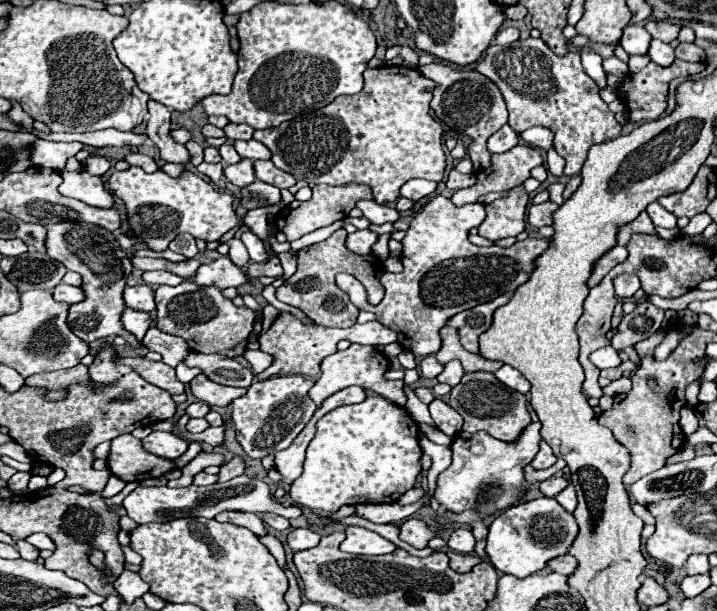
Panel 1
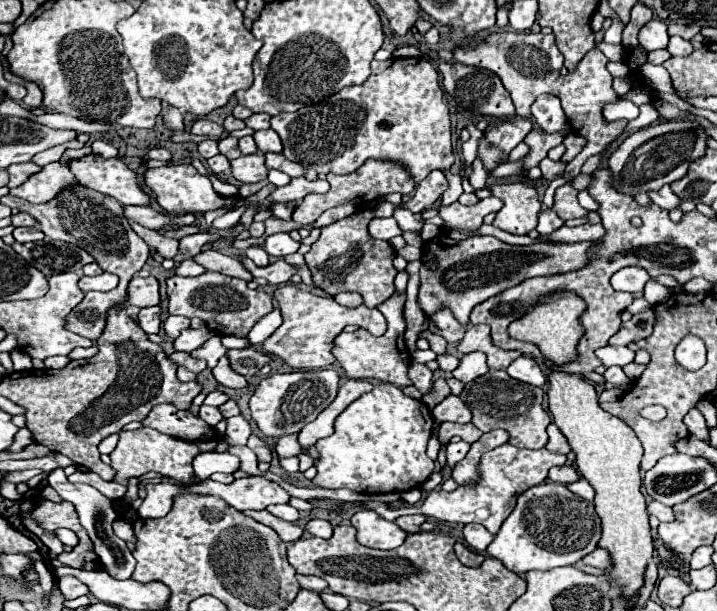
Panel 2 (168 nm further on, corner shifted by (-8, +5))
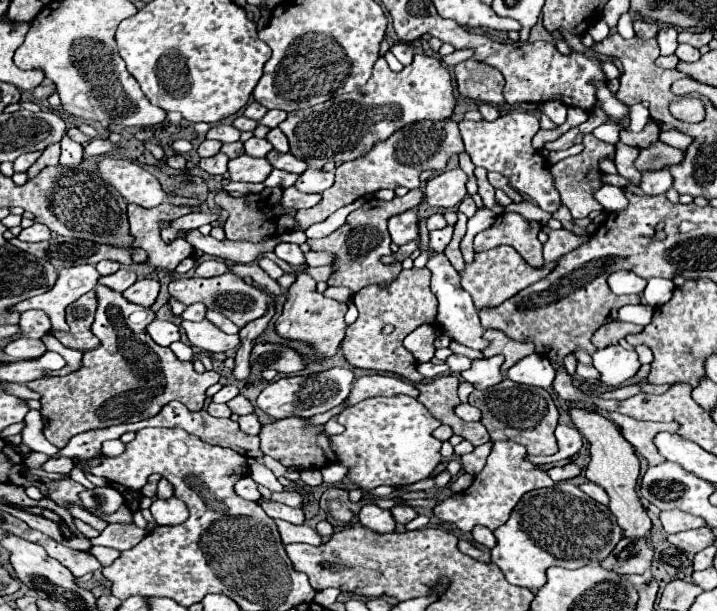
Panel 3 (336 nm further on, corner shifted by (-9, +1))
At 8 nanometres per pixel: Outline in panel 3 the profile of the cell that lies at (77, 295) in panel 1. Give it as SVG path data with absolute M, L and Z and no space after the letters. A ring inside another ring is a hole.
M119 268L115 274L105 276L105 278L99 278L99 284L107 286L107 288L111 288L111 290L115 290L115 292L123 292L123 290L127 290L135 280L137 280L137 274L135 274L133 270L129 270L129 268Z

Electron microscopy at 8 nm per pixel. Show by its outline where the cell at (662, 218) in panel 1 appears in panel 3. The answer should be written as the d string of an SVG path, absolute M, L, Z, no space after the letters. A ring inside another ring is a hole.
M657 170L657 172L647 172L641 178L641 190L649 196L659 196L665 194L673 184L673 178L669 170Z

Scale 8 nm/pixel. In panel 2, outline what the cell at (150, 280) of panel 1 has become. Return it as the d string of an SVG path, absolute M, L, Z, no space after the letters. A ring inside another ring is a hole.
M184 260L182 264L176 266L176 274L178 276L198 276L198 274L204 274L204 272L206 270L198 262L194 262L194 260Z

